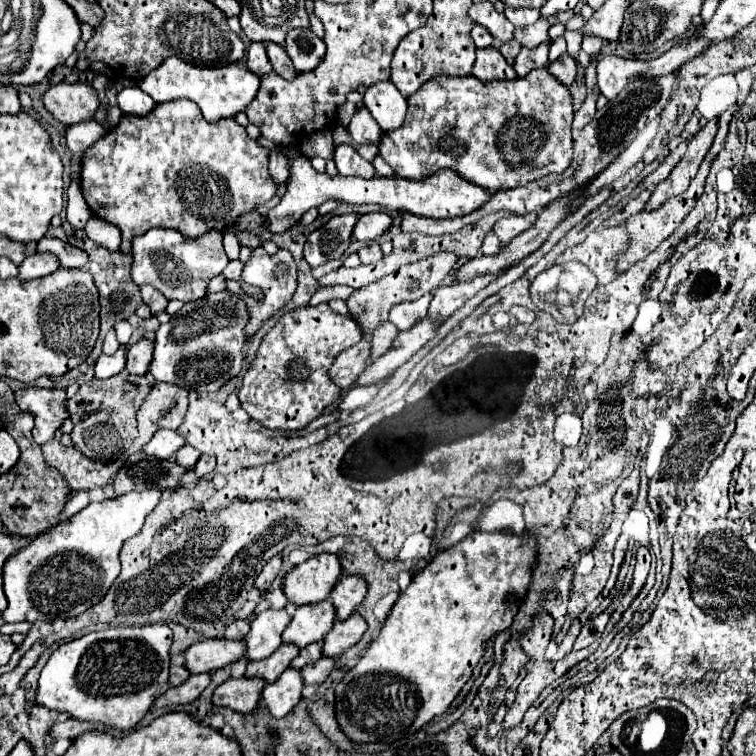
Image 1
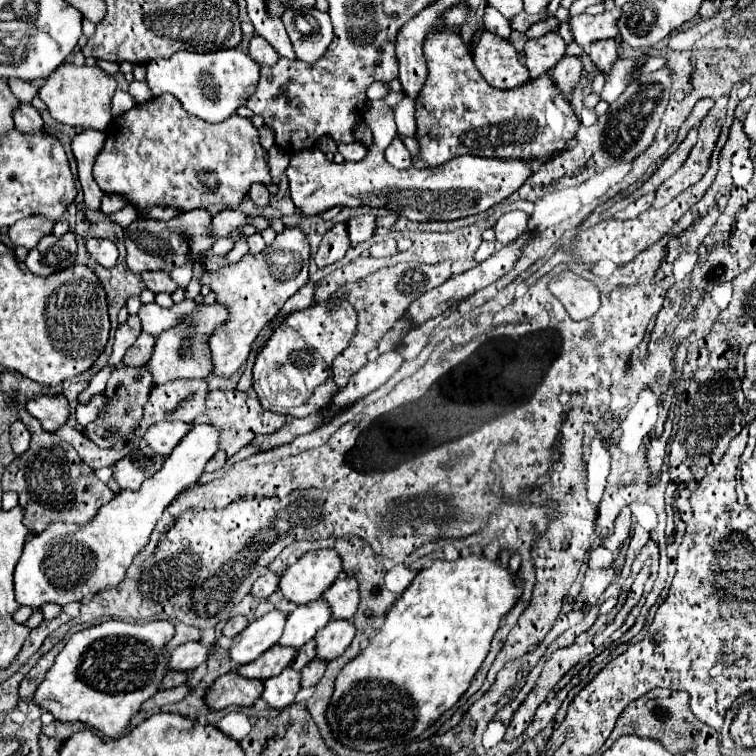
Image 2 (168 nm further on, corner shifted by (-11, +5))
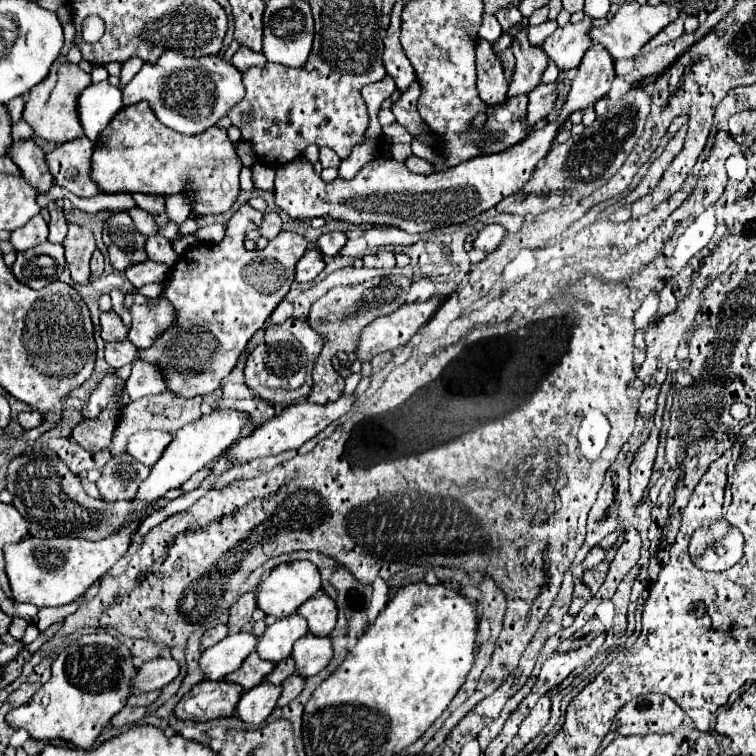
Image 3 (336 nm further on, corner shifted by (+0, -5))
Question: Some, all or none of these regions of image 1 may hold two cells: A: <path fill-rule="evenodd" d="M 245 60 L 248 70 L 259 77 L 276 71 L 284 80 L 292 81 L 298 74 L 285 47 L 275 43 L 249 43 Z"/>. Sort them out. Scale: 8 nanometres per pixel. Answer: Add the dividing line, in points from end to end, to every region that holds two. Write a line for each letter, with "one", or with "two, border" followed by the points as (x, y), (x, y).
A: two, border (266, 43), (266, 55), (273, 70)

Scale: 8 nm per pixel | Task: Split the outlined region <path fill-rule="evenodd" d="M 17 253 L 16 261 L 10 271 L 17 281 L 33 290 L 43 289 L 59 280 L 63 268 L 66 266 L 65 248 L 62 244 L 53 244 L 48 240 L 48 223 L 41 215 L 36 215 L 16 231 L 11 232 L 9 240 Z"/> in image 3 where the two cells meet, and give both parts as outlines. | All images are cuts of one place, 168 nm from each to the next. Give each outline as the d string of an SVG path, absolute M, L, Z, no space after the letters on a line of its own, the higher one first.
M36 215L16 231L11 232L9 240L16 253L28 251L40 243L48 241L48 223L41 215Z
M48 240L28 251L17 253L10 271L23 285L40 290L59 280L65 266L65 248Z

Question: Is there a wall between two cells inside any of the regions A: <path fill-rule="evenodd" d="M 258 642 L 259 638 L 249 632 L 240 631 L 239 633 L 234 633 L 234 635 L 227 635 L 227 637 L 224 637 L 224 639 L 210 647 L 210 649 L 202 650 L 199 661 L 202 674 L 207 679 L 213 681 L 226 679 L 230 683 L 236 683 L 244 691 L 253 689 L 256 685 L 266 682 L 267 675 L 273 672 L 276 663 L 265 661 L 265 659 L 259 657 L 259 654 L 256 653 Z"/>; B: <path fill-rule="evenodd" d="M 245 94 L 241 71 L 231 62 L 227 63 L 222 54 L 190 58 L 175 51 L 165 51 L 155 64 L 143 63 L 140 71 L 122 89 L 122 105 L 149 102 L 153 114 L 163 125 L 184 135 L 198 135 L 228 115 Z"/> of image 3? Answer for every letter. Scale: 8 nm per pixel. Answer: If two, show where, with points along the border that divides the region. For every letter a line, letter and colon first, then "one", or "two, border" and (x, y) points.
A: two, border (255, 652), (239, 666), (225, 678)
B: one

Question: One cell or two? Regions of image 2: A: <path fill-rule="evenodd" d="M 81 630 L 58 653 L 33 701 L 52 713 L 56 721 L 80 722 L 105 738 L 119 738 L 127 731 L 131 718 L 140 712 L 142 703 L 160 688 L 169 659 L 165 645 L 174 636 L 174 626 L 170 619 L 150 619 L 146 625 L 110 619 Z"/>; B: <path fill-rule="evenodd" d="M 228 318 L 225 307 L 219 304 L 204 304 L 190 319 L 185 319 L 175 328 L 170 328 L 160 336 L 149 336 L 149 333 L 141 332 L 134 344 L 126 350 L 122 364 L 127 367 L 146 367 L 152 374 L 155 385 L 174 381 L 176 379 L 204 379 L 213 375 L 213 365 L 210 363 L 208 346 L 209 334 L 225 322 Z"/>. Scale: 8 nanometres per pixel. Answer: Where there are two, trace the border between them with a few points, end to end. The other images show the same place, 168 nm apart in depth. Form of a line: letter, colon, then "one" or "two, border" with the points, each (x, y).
A: one
B: two, border (155, 337), (152, 352), (145, 366)

